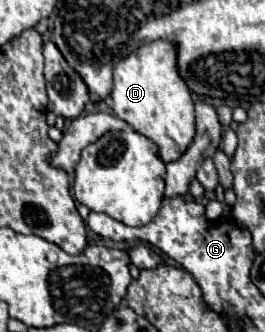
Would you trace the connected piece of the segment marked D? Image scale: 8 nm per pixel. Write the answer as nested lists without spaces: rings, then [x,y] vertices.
[[[155,40],[115,64],[113,72],[113,112],[135,132],[149,138],[159,148],[163,162],[179,160],[195,136],[193,98],[177,72],[177,50],[171,42]]]

